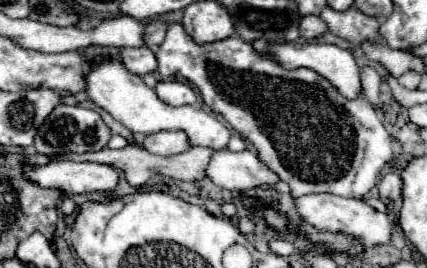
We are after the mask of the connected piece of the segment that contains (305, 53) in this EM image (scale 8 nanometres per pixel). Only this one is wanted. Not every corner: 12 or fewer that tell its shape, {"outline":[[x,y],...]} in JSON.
{"outline":[[252,43],[288,69],[308,67],[344,97],[362,95],[360,67],[328,43]]}

